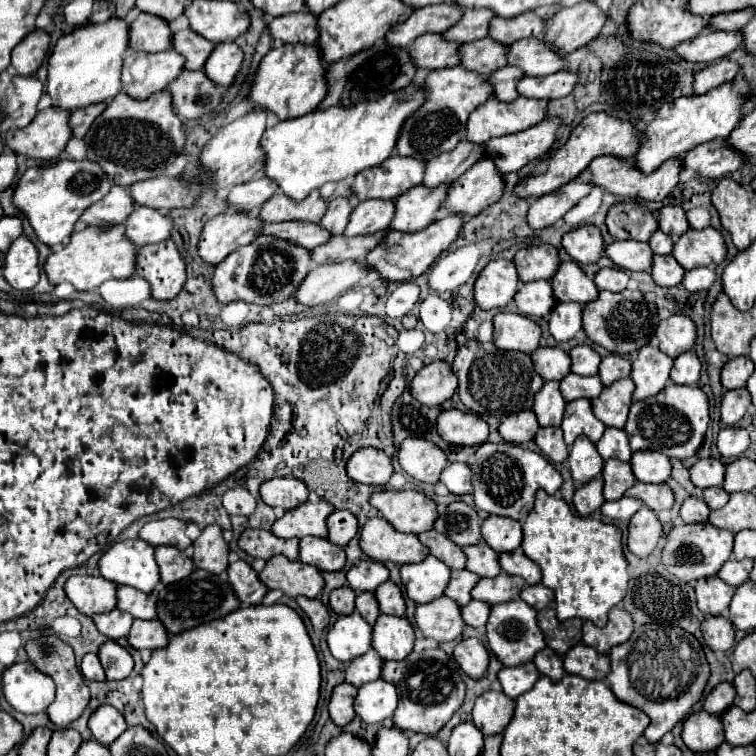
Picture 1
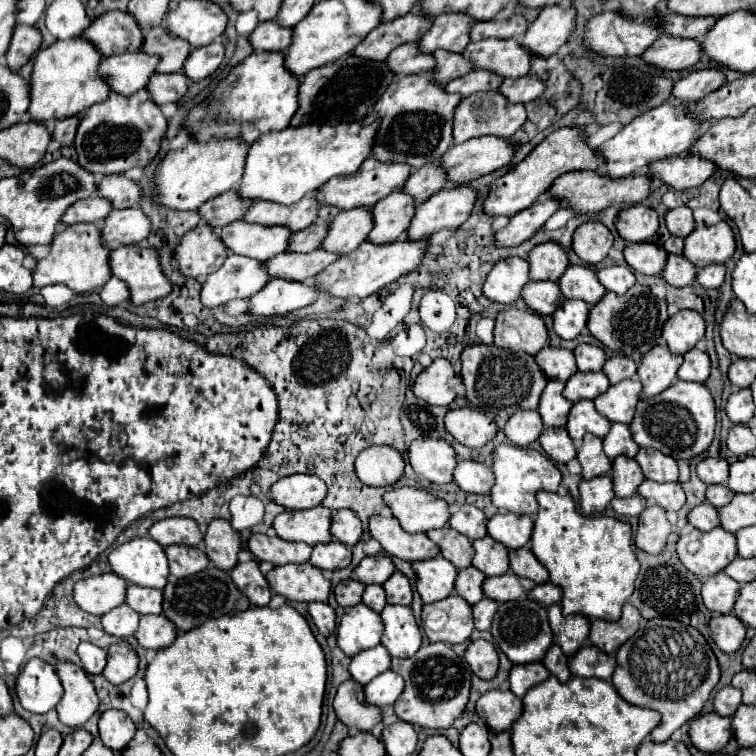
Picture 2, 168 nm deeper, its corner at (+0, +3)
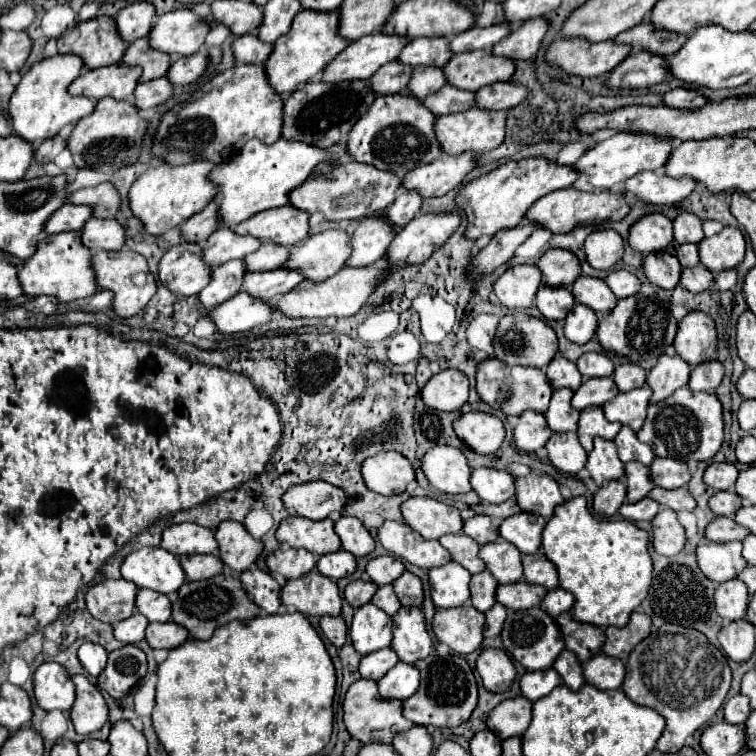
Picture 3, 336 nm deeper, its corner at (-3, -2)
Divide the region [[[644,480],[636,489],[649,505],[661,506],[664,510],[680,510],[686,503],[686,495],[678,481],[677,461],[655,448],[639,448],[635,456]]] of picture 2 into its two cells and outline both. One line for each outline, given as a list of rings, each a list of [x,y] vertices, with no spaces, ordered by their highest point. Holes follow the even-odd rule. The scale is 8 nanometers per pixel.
[[[641,447],[635,459],[642,470],[644,479],[659,483],[678,481],[679,469],[677,461],[672,456],[667,456],[655,448]]]
[[[644,479],[636,489],[649,505],[661,506],[664,510],[680,510],[686,503],[686,495],[681,482],[659,483]]]

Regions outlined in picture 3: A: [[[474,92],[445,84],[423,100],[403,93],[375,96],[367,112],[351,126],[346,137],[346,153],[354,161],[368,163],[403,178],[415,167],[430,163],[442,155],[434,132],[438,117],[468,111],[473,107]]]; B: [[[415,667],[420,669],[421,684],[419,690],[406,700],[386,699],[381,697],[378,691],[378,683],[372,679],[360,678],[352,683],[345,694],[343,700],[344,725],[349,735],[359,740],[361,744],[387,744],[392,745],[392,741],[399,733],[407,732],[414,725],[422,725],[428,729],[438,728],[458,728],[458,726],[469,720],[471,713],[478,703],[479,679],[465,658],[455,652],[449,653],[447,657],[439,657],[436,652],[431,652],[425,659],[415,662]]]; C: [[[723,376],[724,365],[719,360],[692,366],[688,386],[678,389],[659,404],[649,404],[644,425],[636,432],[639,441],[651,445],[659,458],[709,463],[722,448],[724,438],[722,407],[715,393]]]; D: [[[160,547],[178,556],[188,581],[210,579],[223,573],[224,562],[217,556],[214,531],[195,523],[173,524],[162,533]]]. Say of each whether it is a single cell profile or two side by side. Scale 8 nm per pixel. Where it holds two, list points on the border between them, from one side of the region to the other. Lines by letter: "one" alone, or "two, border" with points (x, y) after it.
A: two, border (420, 100), (428, 110), (437, 117)
B: two, border (404, 700), (402, 713), (414, 724)
C: two, border (687, 386), (695, 391), (703, 390), (714, 393)
D: two, border (216, 553), (187, 553), (178, 556)

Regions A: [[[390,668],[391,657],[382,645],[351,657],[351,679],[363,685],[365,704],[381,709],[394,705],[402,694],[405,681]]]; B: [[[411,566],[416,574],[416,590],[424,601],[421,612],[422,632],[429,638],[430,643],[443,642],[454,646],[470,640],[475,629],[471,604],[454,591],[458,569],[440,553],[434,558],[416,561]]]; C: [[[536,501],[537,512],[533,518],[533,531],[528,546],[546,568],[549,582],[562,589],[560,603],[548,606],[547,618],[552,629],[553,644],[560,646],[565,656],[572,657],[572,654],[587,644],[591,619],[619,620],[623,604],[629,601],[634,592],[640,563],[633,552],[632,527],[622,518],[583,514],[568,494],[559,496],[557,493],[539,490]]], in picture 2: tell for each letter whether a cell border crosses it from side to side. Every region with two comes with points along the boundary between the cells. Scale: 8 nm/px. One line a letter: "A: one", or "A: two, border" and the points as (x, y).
A: two, border (390, 670), (379, 673), (363, 685)
B: two, border (454, 593), (439, 599), (424, 604)
C: two, border (560, 603), (560, 607), (566, 615), (574, 614), (578, 611), (590, 619)

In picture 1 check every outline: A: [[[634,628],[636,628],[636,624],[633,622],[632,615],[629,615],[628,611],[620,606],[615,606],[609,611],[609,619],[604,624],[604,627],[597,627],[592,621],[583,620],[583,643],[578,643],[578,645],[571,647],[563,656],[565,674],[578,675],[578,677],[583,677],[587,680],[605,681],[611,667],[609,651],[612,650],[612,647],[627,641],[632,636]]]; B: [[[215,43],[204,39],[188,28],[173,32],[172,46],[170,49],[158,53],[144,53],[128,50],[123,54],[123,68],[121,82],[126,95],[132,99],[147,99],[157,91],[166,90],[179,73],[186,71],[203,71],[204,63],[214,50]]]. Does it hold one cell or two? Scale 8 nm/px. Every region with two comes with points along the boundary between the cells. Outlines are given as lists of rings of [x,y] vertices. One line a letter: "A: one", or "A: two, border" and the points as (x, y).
A: two, border (582, 643), (588, 644), (600, 653), (608, 654)
B: two, border (171, 48), (183, 57), (183, 69)

